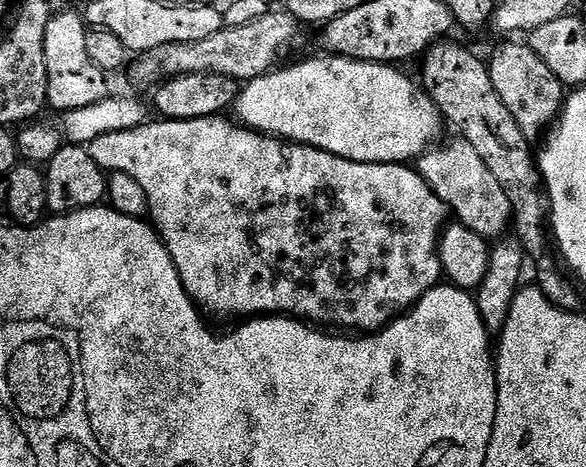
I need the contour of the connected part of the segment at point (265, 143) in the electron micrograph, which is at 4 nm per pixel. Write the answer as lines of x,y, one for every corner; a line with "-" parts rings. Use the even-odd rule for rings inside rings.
224,115
195,118
194,120
154,119
137,128
119,130
113,134
103,134
88,144
91,158
106,173
126,172
147,190
149,215
152,227
157,229
165,248
171,254
175,270
198,309
217,316
241,316
237,318
256,318
262,314
284,314
312,322
317,326
342,324
342,329
356,330
369,334
380,330
398,316
409,311
431,289
442,283
441,254
439,251
439,230
447,224
445,203
435,194
435,190
417,172
416,167
404,164
368,164
355,162
327,150
312,148
309,144
296,144
288,140
254,132
240,122
234,122

